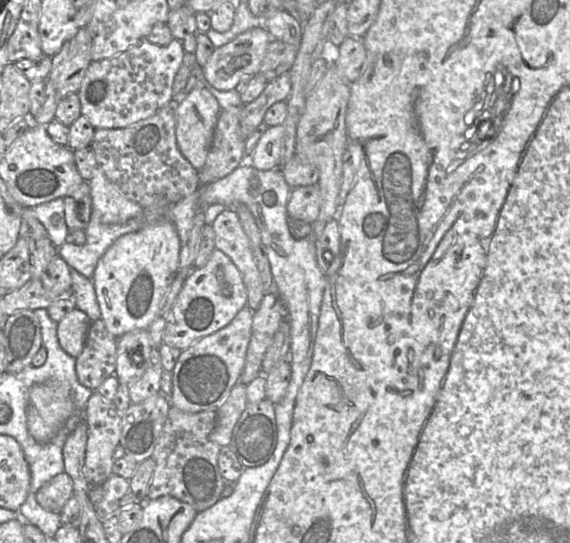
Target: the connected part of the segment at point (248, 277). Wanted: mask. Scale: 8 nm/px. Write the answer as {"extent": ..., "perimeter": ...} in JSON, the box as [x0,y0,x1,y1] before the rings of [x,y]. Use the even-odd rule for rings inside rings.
{"extent":[212,208,266,311],"perimeter":[[[226,208],[216,217],[212,228],[215,233],[216,249],[223,251],[241,273],[247,291],[247,306],[253,311],[257,310],[266,293],[249,238],[238,214],[234,209]]]}

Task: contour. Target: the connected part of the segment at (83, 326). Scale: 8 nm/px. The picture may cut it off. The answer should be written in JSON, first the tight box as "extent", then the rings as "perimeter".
{"extent":[57,309,91,358],"perimeter":[[[79,309],[67,313],[57,324],[57,338],[61,348],[75,358],[80,355],[91,322]]]}

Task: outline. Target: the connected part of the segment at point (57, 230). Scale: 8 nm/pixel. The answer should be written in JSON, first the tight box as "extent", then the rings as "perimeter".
{"extent":[32,198,70,247],"perimeter":[[[57,198],[49,202],[32,207],[35,217],[46,229],[49,239],[55,247],[67,241],[70,233],[65,220],[64,198]]]}

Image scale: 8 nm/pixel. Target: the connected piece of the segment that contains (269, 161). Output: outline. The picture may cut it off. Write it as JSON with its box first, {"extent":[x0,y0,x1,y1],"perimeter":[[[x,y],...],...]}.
{"extent":[251,125,283,170],"perimeter":[[[265,125],[252,152],[251,165],[260,170],[278,169],[282,165],[283,136],[283,125]]]}

